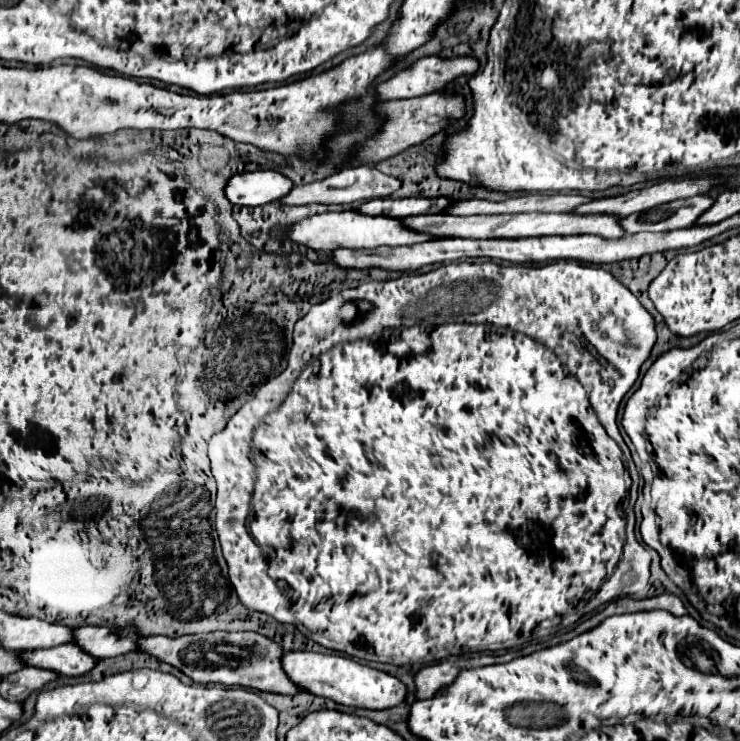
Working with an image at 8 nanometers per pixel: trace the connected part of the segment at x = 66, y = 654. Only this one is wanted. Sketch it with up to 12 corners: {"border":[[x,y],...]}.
{"border":[[72,645],[26,651],[32,667],[68,677],[86,675],[98,663]]}

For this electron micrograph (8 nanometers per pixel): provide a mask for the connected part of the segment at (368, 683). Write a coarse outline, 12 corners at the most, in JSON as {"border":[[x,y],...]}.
{"border":[[284,655],[290,679],[348,707],[390,709],[408,687],[342,655]]}

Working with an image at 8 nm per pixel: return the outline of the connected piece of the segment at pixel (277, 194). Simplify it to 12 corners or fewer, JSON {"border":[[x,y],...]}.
{"border":[[278,171],[234,175],[226,195],[258,207],[282,199],[292,181]]}

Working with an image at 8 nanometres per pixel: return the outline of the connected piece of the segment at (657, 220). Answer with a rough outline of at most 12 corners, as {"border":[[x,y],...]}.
{"border":[[696,195],[624,219],[626,233],[692,227],[714,205]]}

